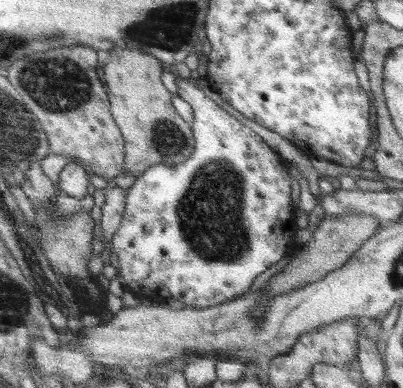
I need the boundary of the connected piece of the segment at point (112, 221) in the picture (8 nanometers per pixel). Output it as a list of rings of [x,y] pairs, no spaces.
[[[121,187],[105,188],[105,205],[102,206],[101,241],[111,242],[120,227],[126,205],[127,189]]]

